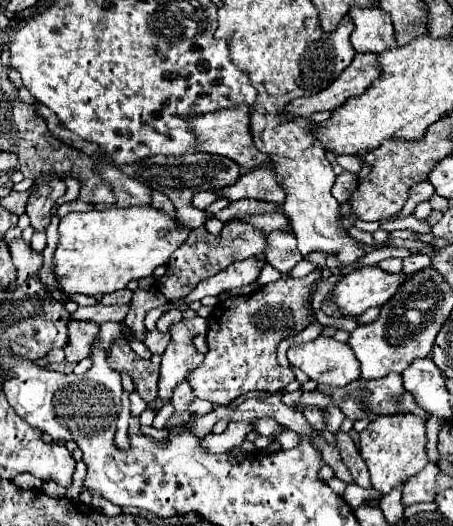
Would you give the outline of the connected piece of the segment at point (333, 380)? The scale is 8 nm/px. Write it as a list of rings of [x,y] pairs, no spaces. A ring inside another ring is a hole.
[[[319,336],[311,342],[301,342],[295,344],[287,350],[287,360],[293,368],[303,370],[311,380],[317,384],[327,384],[327,386],[347,386],[353,380],[359,378],[359,360],[351,352],[351,346],[345,342],[337,342],[335,338],[325,338]]]

